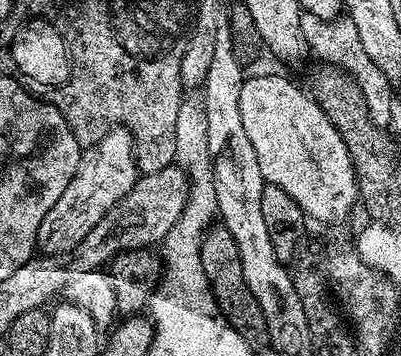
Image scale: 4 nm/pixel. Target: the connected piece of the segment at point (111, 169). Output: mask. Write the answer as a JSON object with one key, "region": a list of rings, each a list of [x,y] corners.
{"region":[[[117,127],[102,135],[98,143],[87,146],[80,154],[76,173],[66,183],[66,191],[58,198],[58,203],[46,211],[42,227],[38,227],[36,247],[41,254],[59,255],[79,250],[82,239],[94,231],[127,198],[135,187],[138,170],[136,167],[136,147],[127,129]]]}

